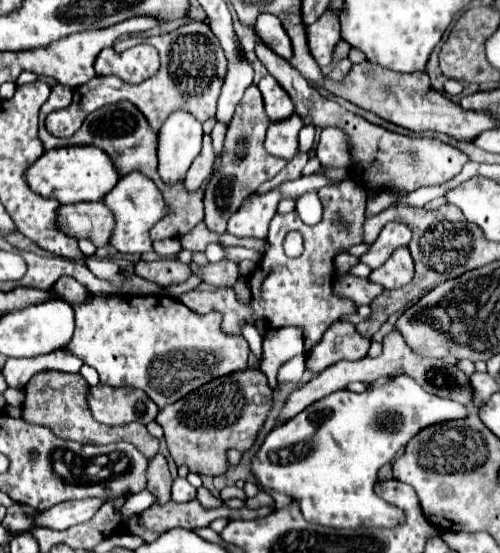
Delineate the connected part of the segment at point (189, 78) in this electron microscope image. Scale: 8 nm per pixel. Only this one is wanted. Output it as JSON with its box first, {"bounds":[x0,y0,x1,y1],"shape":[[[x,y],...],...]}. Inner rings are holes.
{"bounds":[46,23,226,137],"shape":[[[188,23],[176,31],[160,35],[160,37],[130,35],[126,39],[116,41],[114,49],[128,49],[128,47],[134,47],[144,41],[154,45],[156,49],[160,49],[162,65],[154,77],[150,77],[138,85],[124,83],[120,77],[112,77],[112,75],[94,77],[82,85],[82,91],[74,93],[74,101],[70,107],[54,111],[46,117],[46,129],[56,137],[70,137],[72,133],[76,133],[80,129],[86,115],[90,115],[92,111],[96,111],[104,105],[118,103],[118,101],[134,103],[146,115],[146,119],[154,131],[158,131],[162,127],[162,123],[166,121],[166,117],[176,109],[184,109],[184,111],[192,113],[198,121],[206,121],[206,119],[214,117],[216,101],[218,101],[222,81],[226,75],[226,57],[222,53],[218,39],[210,31],[210,27],[206,23]]]}

